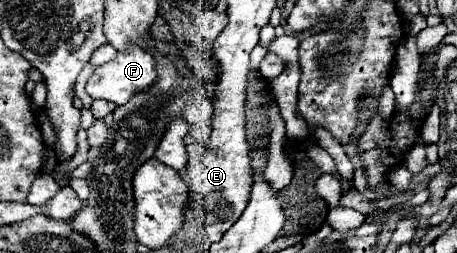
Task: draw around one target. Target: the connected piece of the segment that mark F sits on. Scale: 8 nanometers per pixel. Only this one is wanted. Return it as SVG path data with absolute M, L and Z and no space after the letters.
M132 47L130 51L118 53L118 57L114 61L96 67L96 71L92 73L92 77L86 83L86 93L92 99L106 99L116 105L124 105L132 99L132 95L148 91L156 83L156 79L158 79L158 71L156 71L154 55L150 55L142 47Z

